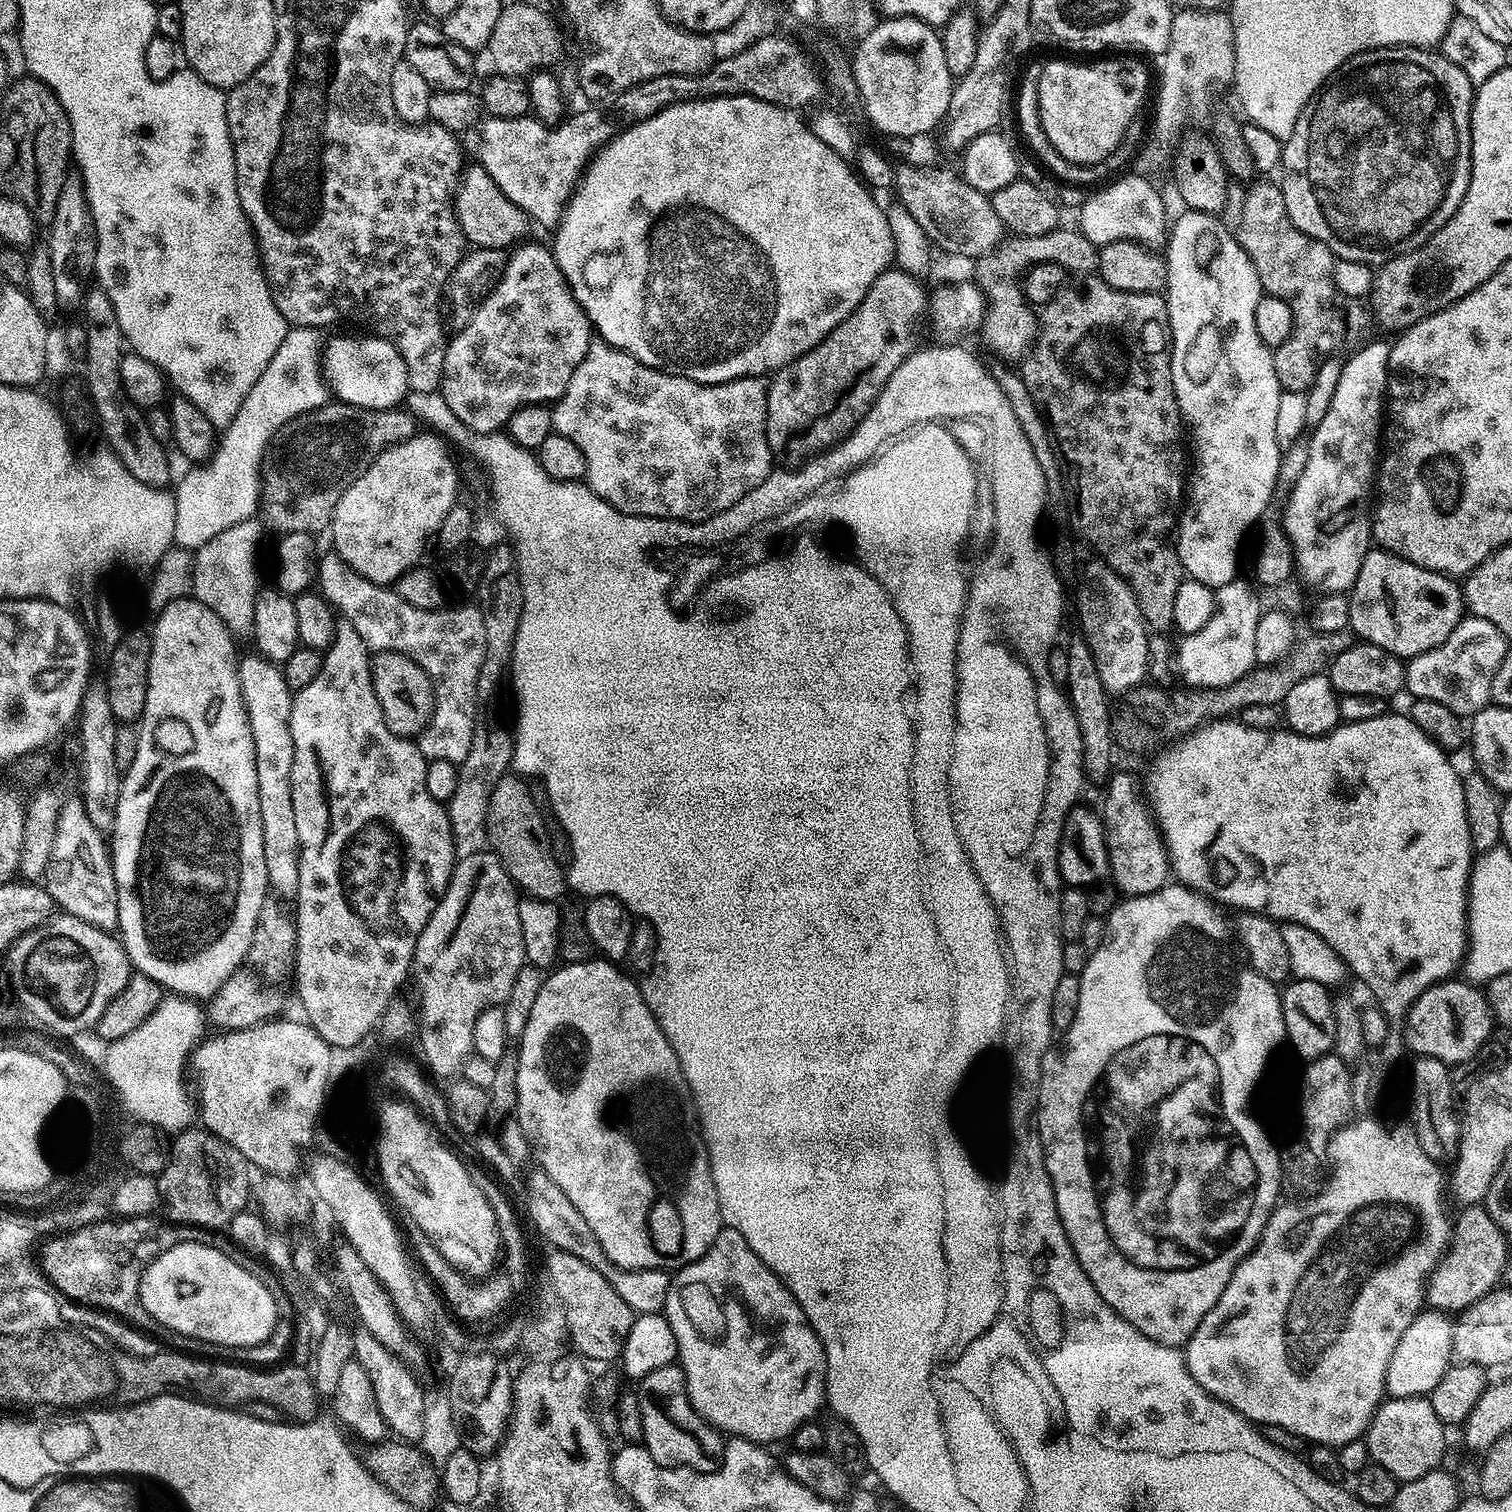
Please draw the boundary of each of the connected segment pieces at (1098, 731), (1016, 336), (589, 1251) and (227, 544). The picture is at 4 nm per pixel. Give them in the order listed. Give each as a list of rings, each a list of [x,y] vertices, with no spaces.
[[[1076,638],[1076,641],[1068,648],[1066,684],[1066,694],[1076,714],[1079,737],[1082,738],[1085,777],[1091,783],[1093,781],[1096,784],[1100,784],[1100,786],[1105,785],[1111,777],[1114,768],[1114,765],[1112,765],[1112,752],[1114,753],[1114,741],[1111,730],[1112,704],[1107,688],[1098,675],[1097,663],[1094,662],[1093,654],[1083,639]]]
[[[1058,226],[1053,232],[1037,236],[1009,235],[1001,239],[992,251],[985,253],[975,261],[976,276],[974,283],[986,301],[983,309],[982,323],[978,328],[978,336],[996,356],[1004,360],[1023,361],[1032,350],[1038,335],[1038,316],[1033,305],[1024,296],[1022,277],[1033,264],[1041,264],[1053,260],[1066,270],[1084,268],[1095,265],[1098,255],[1097,245],[1091,244],[1083,232],[1075,227]]]
[[[533,1170],[528,1176],[528,1216],[532,1219],[532,1224],[536,1227],[536,1232],[557,1252],[574,1254],[574,1258],[582,1258],[586,1266],[594,1266],[598,1274],[602,1274],[618,1290],[618,1294],[630,1306],[630,1310],[637,1314],[663,1313],[666,1294],[670,1276],[665,1269],[655,1268],[654,1270],[642,1270],[641,1272],[631,1272],[629,1268],[620,1268],[614,1262],[606,1258],[598,1238],[594,1238],[594,1230],[586,1226],[586,1218],[578,1214],[574,1202],[558,1190],[558,1186],[553,1180],[539,1170]]]
[[[257,519],[244,520],[229,530],[216,534],[194,554],[193,595],[208,608],[213,608],[233,635],[252,629],[256,598],[260,593],[256,570],[256,550],[263,527]]]

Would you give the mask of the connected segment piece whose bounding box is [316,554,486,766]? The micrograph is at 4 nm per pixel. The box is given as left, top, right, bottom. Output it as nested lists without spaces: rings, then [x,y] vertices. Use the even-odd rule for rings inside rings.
[[[335,554],[319,557],[316,580],[319,595],[323,596],[343,619],[348,620],[350,626],[358,630],[358,634],[362,634],[362,642],[366,642],[373,653],[406,654],[406,658],[414,658],[414,662],[418,662],[418,666],[426,670],[434,686],[436,705],[428,728],[418,737],[420,749],[427,761],[445,760],[454,762],[457,766],[460,765],[466,758],[466,754],[470,754],[472,745],[478,740],[476,736],[476,708],[478,712],[476,687],[478,674],[482,670],[482,662],[486,654],[486,622],[483,611],[477,605],[475,608],[472,604],[466,605],[465,608],[445,606],[434,610],[418,610],[418,606],[410,606],[410,602],[406,602],[391,587],[366,579],[365,576],[354,571],[342,557]]]

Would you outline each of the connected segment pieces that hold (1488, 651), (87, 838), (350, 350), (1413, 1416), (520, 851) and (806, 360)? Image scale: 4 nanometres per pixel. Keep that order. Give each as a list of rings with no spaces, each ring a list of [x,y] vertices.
[[[1469,615],[1461,620],[1450,638],[1446,638],[1446,642],[1407,661],[1404,688],[1409,692],[1409,697],[1418,700],[1430,698],[1430,702],[1442,702],[1442,706],[1454,710],[1454,714],[1461,718],[1474,717],[1489,707],[1492,699],[1490,686],[1494,682],[1494,674],[1498,666],[1502,666],[1502,658],[1506,658],[1508,651],[1509,637],[1504,636],[1502,630],[1494,626],[1494,622],[1486,622],[1482,618]]]
[[[79,798],[65,799],[57,818],[53,848],[44,871],[42,887],[50,894],[53,905],[67,915],[76,916],[90,926],[103,932],[115,933],[118,918],[118,890],[110,859],[110,848],[105,833],[100,832],[90,822],[84,809],[84,801]]]
[[[375,334],[336,336],[322,348],[322,377],[331,395],[339,403],[359,408],[394,408],[410,389],[406,362],[390,341]]]
[[[1428,1396],[1385,1399],[1372,1416],[1366,1433],[1371,1463],[1390,1470],[1401,1482],[1430,1474],[1444,1464],[1444,1432],[1446,1425],[1434,1414]]]
[[[515,774],[504,776],[494,794],[490,794],[488,817],[484,820],[483,831],[488,832],[491,851],[502,862],[510,874],[517,889],[525,897],[534,900],[559,901],[560,895],[566,892],[566,872],[556,861],[552,853],[552,844],[548,841],[548,828],[544,825],[544,816],[532,797],[532,792]]]
[[[889,268],[873,282],[863,302],[822,343],[771,377],[766,438],[777,465],[795,470],[852,435],[890,374],[913,351],[912,327],[926,308],[926,292],[919,284],[899,268]]]

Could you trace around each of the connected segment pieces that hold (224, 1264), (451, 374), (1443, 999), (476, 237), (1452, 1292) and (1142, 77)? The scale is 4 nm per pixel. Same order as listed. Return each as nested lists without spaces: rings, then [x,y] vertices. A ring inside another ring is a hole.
[[[182,1242],[170,1246],[158,1258],[149,1262],[140,1279],[140,1305],[150,1313],[163,1328],[169,1328],[179,1336],[193,1340],[205,1340],[211,1344],[221,1344],[231,1348],[249,1348],[272,1337],[276,1328],[276,1299],[250,1274],[242,1270],[238,1262],[230,1262],[222,1250],[214,1250],[210,1244]]]
[[[529,242],[521,243],[519,247],[509,255],[506,270],[502,274],[502,278],[494,286],[492,293],[480,303],[478,310],[474,314],[474,318],[470,318],[467,326],[459,329],[459,331],[455,333],[456,337],[451,337],[451,339],[448,340],[448,349],[444,351],[442,382],[440,383],[439,393],[446,398],[446,406],[450,406],[450,410],[454,410],[455,416],[468,427],[469,433],[499,432],[507,425],[511,415],[520,407],[525,407],[528,404],[547,405],[549,402],[559,400],[561,394],[566,390],[566,386],[570,386],[570,378],[574,374],[578,362],[582,362],[582,358],[586,358],[586,350],[592,345],[594,339],[592,323],[588,321],[588,316],[582,310],[582,306],[574,298],[574,294],[570,290],[570,286],[558,266],[551,247],[544,245],[543,248],[540,244],[528,243]]]
[[[1449,978],[1439,984],[1427,988],[1413,1004],[1407,1005],[1408,1017],[1404,1020],[1404,1032],[1402,1031],[1402,1044],[1416,1056],[1429,1056],[1438,1058],[1449,1066],[1465,1064],[1483,1044],[1489,1043],[1488,1036],[1494,1029],[1494,1017],[1491,1008],[1488,1007],[1488,997],[1477,985],[1465,982],[1460,978]]]
[[[479,162],[473,163],[473,168],[468,166],[463,169],[454,203],[458,226],[469,245],[477,248],[508,250],[519,245],[527,237],[524,235],[527,234],[528,227],[530,227],[528,215],[514,202],[510,202],[510,198],[506,198],[506,194],[502,194],[498,182],[494,182],[494,178],[490,178],[490,174],[486,174],[486,170]]]
[[[1468,1206],[1450,1232],[1446,1251],[1426,1279],[1426,1304],[1429,1309],[1445,1314],[1459,1314],[1497,1287],[1504,1263],[1510,1259],[1509,1245],[1496,1231],[1494,1218],[1483,1206]]]
[[[1052,60],[1044,64],[1038,82],[1038,106],[1042,130],[1062,158],[1071,164],[1100,164],[1122,142],[1130,122],[1141,114],[1144,95],[1148,92],[1148,72],[1136,60],[1100,60],[1097,64],[1071,64]]]

